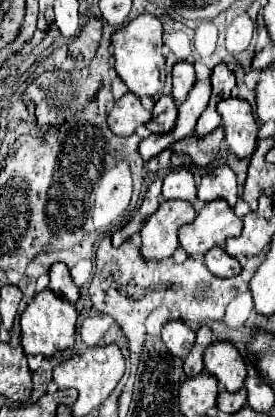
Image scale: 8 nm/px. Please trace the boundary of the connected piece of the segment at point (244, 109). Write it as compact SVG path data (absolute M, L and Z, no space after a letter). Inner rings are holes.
M229 97L217 103L217 111L223 119L225 141L229 149L239 159L251 157L257 143L257 123L251 105L239 97Z

